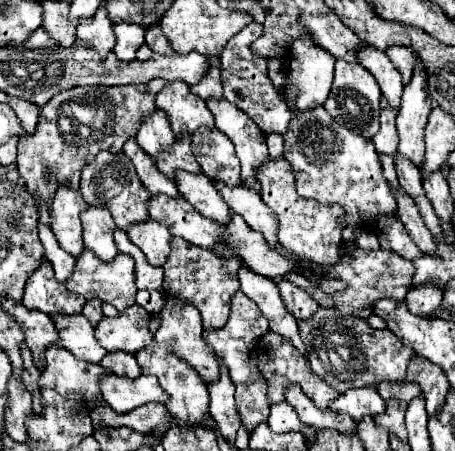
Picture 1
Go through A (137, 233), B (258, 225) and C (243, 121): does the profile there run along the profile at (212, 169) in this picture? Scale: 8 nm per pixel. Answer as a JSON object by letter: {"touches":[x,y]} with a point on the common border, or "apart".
{"A":"apart","B":{"touches":[226,184]},"C":{"touches":[234,149]}}

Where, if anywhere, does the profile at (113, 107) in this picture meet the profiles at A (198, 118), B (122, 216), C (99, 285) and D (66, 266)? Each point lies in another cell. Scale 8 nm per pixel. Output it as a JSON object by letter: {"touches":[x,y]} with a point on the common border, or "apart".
{"A":{"touches":[157,93]},"B":{"touches":[92,160]},"C":"apart","D":{"touches":[44,225]}}

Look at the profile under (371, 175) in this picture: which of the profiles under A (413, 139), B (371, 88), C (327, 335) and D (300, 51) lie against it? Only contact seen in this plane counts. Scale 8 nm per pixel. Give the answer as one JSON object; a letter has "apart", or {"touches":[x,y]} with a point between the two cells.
{"A":"apart","B":{"touches":[343,125]},"C":"apart","D":{"touches":[308,109]}}

